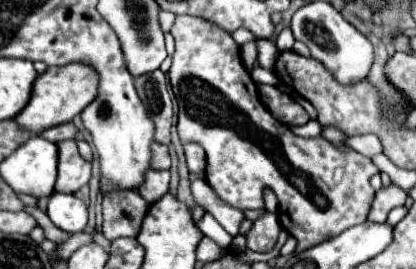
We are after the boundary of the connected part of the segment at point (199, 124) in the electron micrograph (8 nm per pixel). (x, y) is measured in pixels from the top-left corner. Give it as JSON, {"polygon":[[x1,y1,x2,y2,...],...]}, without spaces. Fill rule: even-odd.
{"polygon":[[176,16,170,32,176,40,176,52,167,76,180,106,178,136,182,144,202,144,202,148,206,150,206,182,224,202,238,210,260,210,264,208,264,188,270,188,278,198,280,224,298,240,296,252,308,250,328,236,338,236,342,230,366,220,374,198,370,176,378,172,372,160,350,148,336,148,322,136,294,136,288,126,278,122,260,102,258,86,240,62,240,46,218,26,194,16]]}

